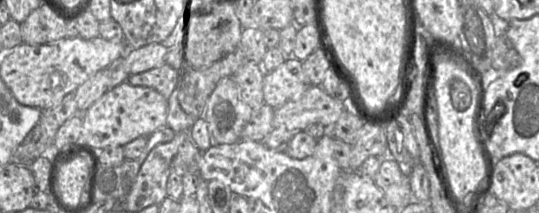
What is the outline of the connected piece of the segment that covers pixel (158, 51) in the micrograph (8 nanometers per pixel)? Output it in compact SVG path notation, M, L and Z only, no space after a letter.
M162 42L151 43L140 48L129 48L125 55L129 75L139 74L166 64L169 48Z

